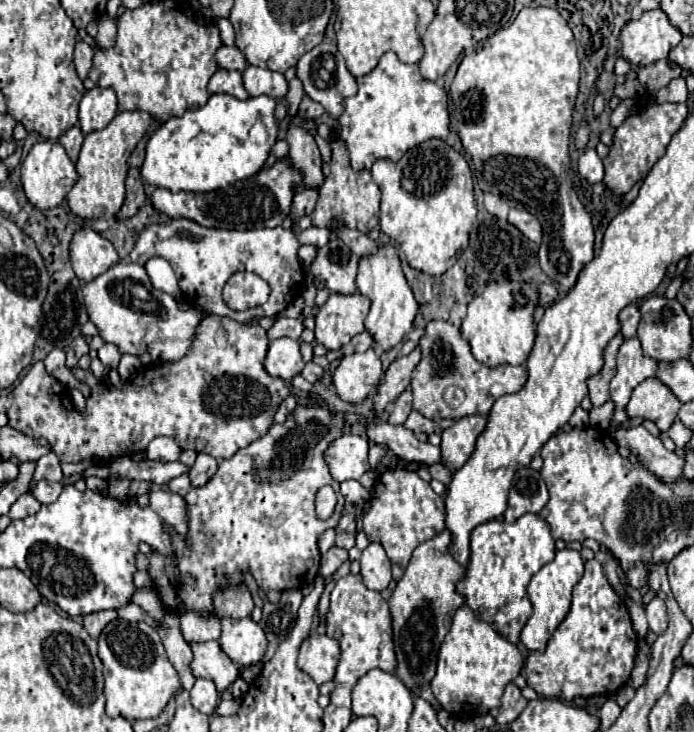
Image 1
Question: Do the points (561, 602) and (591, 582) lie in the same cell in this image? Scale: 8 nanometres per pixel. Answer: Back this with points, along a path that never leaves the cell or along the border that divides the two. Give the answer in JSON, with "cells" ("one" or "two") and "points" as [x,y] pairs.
{"cells":"two","points":[[526,652],[543,650],[547,645],[549,636],[555,632],[557,626],[563,622],[565,616],[569,613],[573,588],[584,574],[584,561]]}

